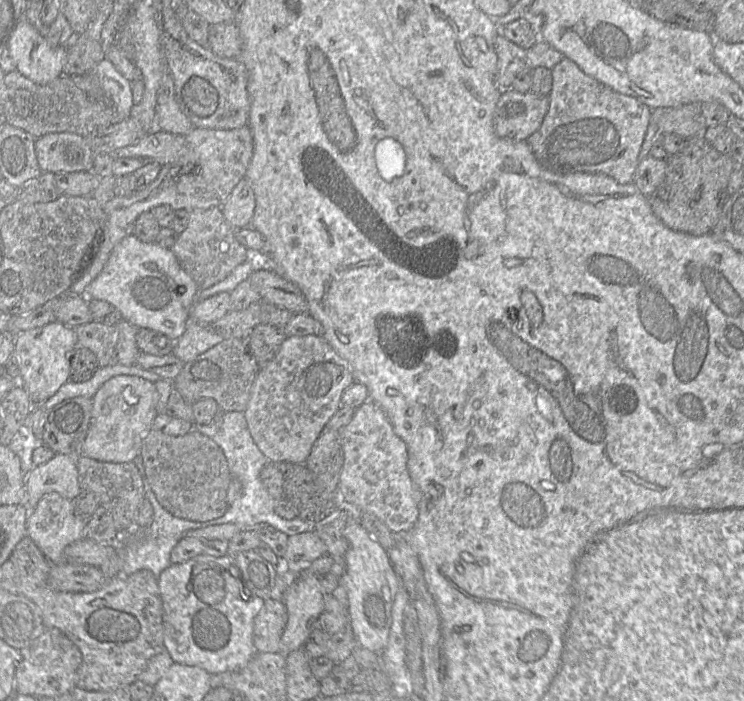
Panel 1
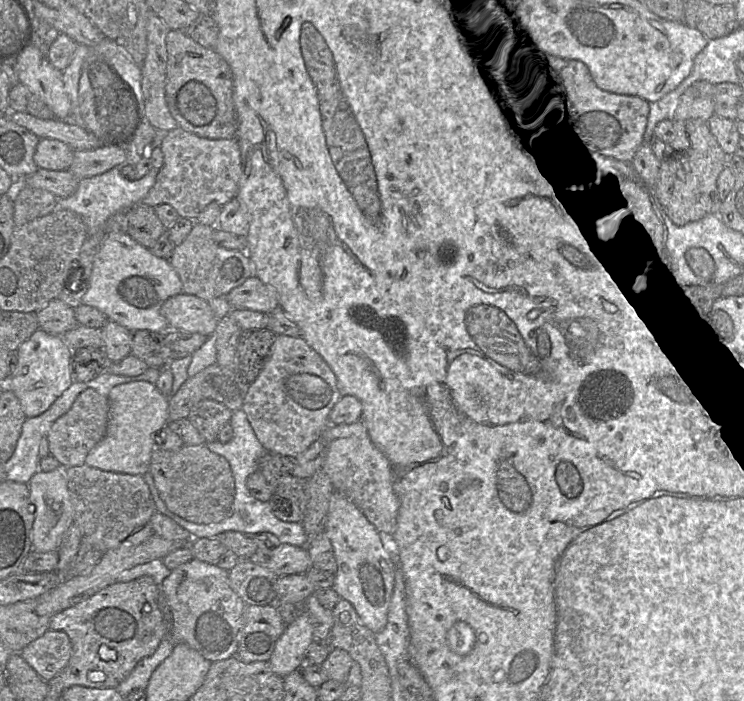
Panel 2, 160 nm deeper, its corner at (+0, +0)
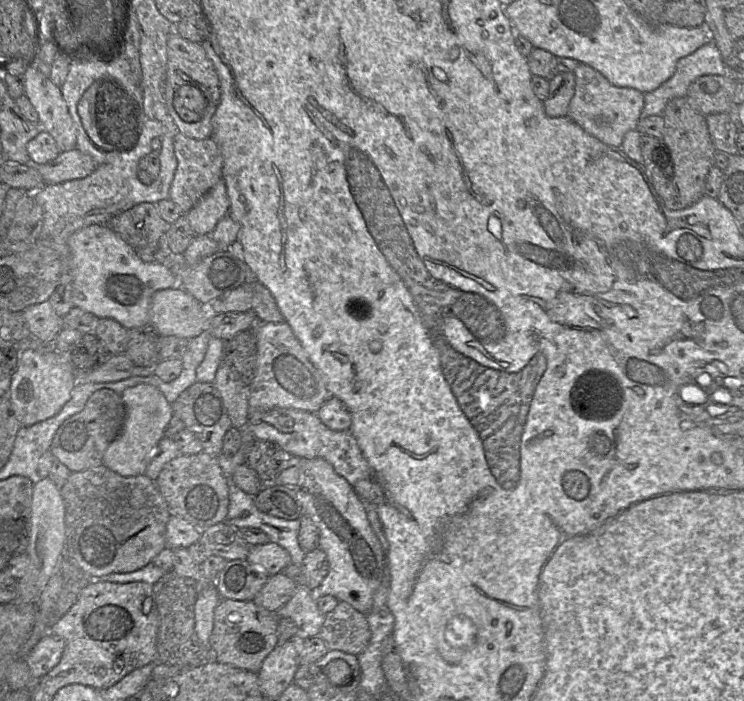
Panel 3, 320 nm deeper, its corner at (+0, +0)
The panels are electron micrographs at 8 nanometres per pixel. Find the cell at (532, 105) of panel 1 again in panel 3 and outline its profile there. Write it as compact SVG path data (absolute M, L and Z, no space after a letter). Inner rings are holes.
M573 72L556 74L549 81L549 95L542 101L549 117L567 117L570 101L575 93Z

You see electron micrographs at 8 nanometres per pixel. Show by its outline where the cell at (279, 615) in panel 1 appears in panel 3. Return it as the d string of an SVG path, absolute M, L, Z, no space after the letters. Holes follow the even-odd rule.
M221 599L214 610L210 647L214 659L250 672L258 673L268 654L277 646L279 619L253 601Z

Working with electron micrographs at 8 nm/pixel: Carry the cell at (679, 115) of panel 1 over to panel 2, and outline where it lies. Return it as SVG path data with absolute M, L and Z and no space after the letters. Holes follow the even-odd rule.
M696 81L680 96L672 121L700 119L707 121L714 114L715 85Z

